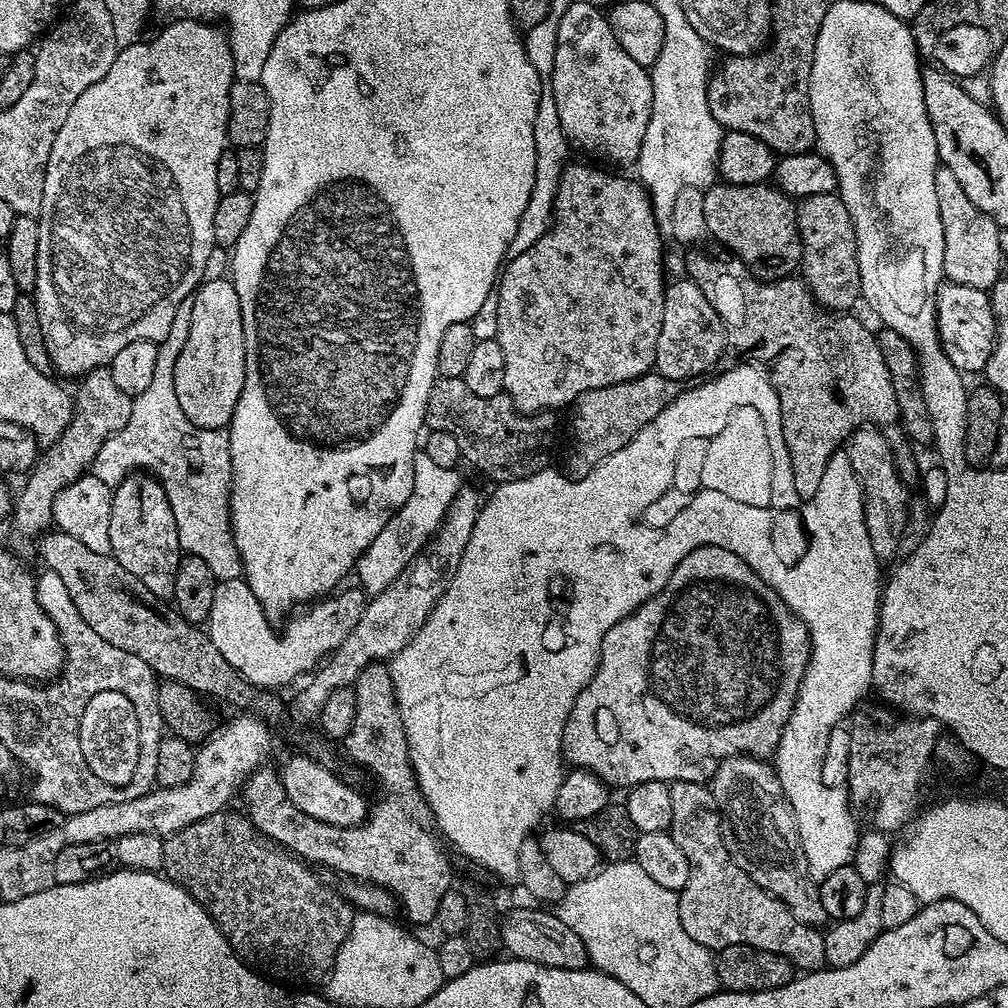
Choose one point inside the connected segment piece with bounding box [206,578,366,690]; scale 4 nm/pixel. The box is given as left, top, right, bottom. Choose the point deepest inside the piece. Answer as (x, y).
(238, 624)

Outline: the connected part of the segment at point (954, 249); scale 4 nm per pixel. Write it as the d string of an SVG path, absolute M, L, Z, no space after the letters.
M946 166L937 167L934 190L938 192L938 206L944 227L944 275L951 283L991 290L1001 279L1000 228L981 208L966 198L966 190Z

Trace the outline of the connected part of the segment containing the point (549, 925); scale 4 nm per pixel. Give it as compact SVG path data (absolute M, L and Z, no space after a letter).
M543 907L516 908L500 920L500 943L511 959L525 960L558 970L578 970L589 967L590 961L582 938L562 922L555 911L543 912Z

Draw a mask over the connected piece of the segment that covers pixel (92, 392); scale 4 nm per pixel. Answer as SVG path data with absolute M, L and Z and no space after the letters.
M111 367L90 370L79 384L80 389L74 392L72 421L63 428L53 444L47 445L37 455L36 463L27 473L28 481L25 482L20 497L15 497L14 520L16 516L16 528L24 536L39 537L53 527L52 507L56 495L73 484L78 477L85 475L96 461L100 447L115 432L122 430L126 422L130 422L133 397L125 394L114 382Z

